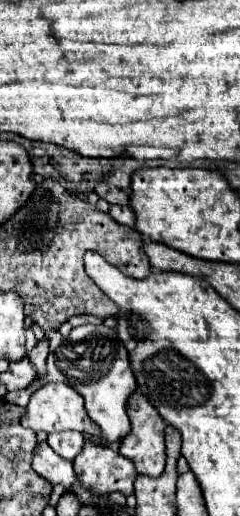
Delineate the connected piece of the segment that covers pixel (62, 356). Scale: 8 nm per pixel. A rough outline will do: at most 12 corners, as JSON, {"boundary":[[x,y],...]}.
{"boundary":[[115,329],[51,335],[47,375],[85,397],[95,443],[131,429],[137,389]]}

